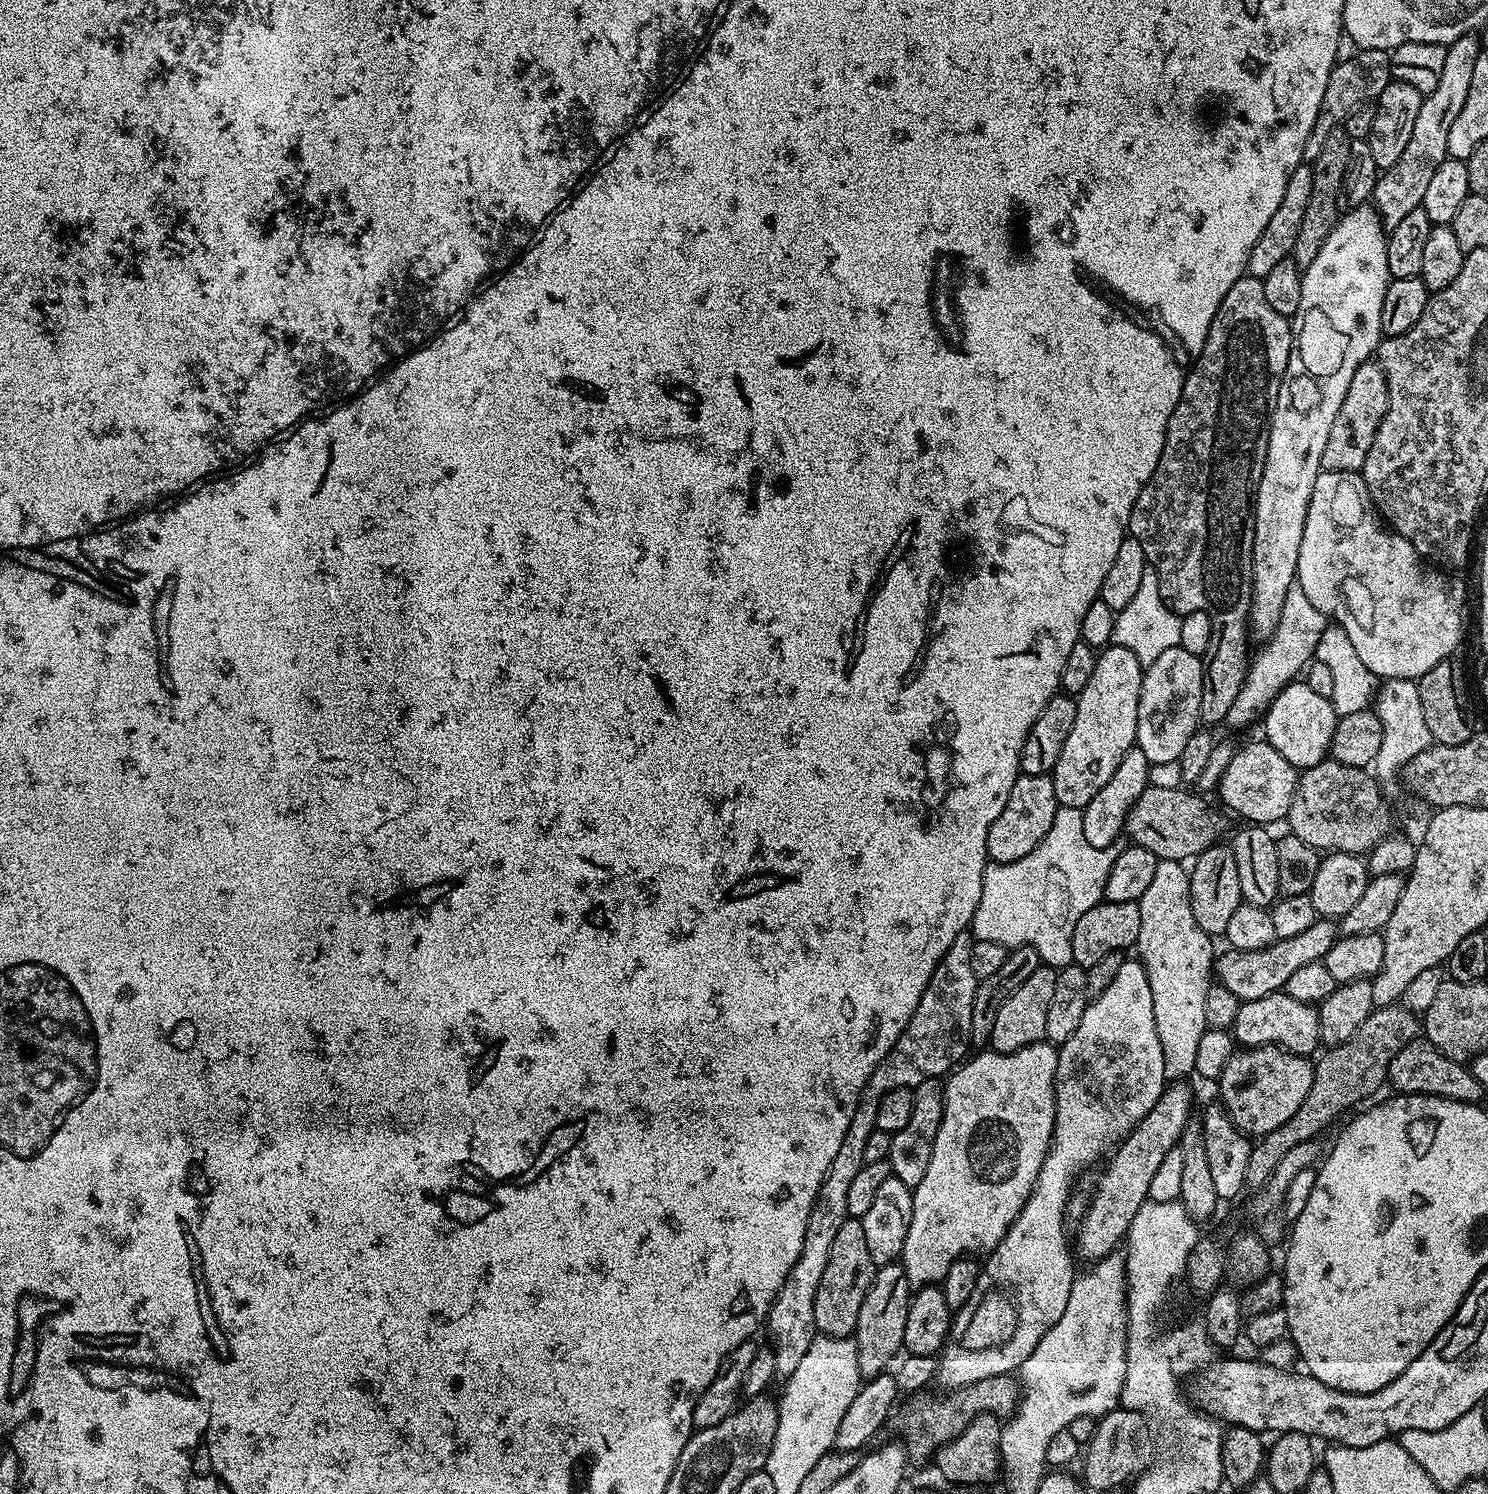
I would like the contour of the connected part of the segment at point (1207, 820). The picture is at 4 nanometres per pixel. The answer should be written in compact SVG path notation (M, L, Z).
M1153 783L1142 790L1142 798L1134 802L1124 823L1124 832L1132 839L1129 841L1137 848L1150 850L1157 860L1191 861L1223 837L1220 835L1224 832L1225 813L1219 807L1211 808L1203 800L1203 795L1187 787L1179 787L1167 788L1164 784Z

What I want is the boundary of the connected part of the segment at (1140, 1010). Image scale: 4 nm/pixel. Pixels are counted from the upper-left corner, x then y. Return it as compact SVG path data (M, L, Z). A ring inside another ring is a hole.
M1125 958L1122 966L1118 966L1118 974L1114 974L1114 982L1110 982L1110 986L1106 986L1106 990L1102 990L1102 994L1086 1006L1086 1014L1082 1014L1078 1030L1070 1034L1066 1043L1059 1045L1052 1147L1048 1149L1034 1182L1034 1190L1022 1206L1018 1218L1014 1218L999 1246L987 1253L978 1286L974 1286L974 1294L970 1294L970 1302L953 1315L952 1328L939 1353L938 1371L934 1377L935 1383L941 1384L941 1389L965 1388L974 1382L982 1382L982 1378L1015 1373L1022 1362L1034 1354L1038 1342L1042 1342L1042 1334L1046 1334L1046 1330L1062 1318L1074 1279L1070 1236L1064 1233L1064 1212L1066 1216L1074 1196L1072 1187L1091 1164L1098 1163L1100 1159L1103 1161L1120 1141L1136 1129L1137 1122L1154 1110L1154 1102L1158 1102L1165 1087L1162 1042L1158 1042L1158 1030L1154 1026L1154 994L1150 994L1144 965L1139 959Z

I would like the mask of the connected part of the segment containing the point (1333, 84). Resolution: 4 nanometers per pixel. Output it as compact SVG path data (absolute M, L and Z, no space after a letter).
M1361 48L1356 51L1354 58L1339 61L1326 82L1326 94L1322 94L1320 113L1310 130L1310 138L1306 138L1304 160L1308 162L1316 160L1322 150L1322 142L1326 142L1330 130L1343 125L1350 110L1354 110L1358 105L1375 102L1382 94L1382 90L1386 90L1386 86L1392 81L1392 58L1388 52Z

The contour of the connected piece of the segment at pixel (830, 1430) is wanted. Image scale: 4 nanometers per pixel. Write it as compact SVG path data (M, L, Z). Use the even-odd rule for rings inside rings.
M817 1335L794 1374L783 1381L784 1393L778 1396L778 1430L766 1465L768 1473L777 1478L810 1474L818 1458L833 1451L842 1414L854 1402L861 1383L855 1339Z

